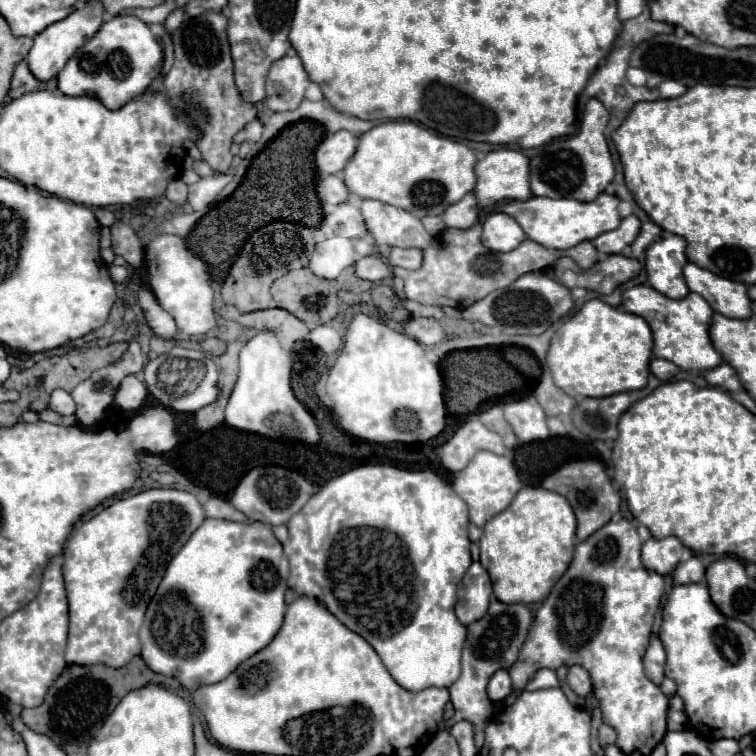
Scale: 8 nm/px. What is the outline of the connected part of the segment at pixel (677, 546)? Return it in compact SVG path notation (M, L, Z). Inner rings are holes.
M650 537L642 545L642 563L650 571L660 575L670 575L676 569L676 563L690 558L693 552L685 547L676 537L654 539Z

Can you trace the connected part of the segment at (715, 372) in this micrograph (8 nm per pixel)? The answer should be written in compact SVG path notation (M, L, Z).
M722 363L720 367L716 367L716 369L712 369L712 371L706 371L706 373L704 373L704 379L706 379L710 385L720 387L720 389L724 389L724 391L728 391L728 393L744 391L744 387L742 387L736 371L734 371L734 385L732 385L732 371L734 371L734 369L732 369L728 363Z

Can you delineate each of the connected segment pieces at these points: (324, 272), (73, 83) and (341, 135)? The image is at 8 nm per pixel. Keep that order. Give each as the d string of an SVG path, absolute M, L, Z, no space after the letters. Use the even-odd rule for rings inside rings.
M330 237L316 245L316 251L310 259L310 269L324 279L336 279L346 267L356 261L354 245L344 237Z
M116 15L70 57L58 73L58 89L64 95L96 97L108 109L120 109L124 103L146 93L162 71L162 57L162 45L146 23L132 15Z
M338 131L334 135L328 135L320 147L316 149L316 165L320 173L340 173L348 159L356 153L358 137L350 131Z

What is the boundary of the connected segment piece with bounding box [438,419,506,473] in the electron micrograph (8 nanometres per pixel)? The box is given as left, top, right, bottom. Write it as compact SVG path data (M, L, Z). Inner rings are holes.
M470 419L452 435L452 439L448 443L444 443L438 449L438 457L448 471L458 473L482 449L492 451L496 455L504 455L504 451L506 451L502 437L498 433L490 431L480 421Z

